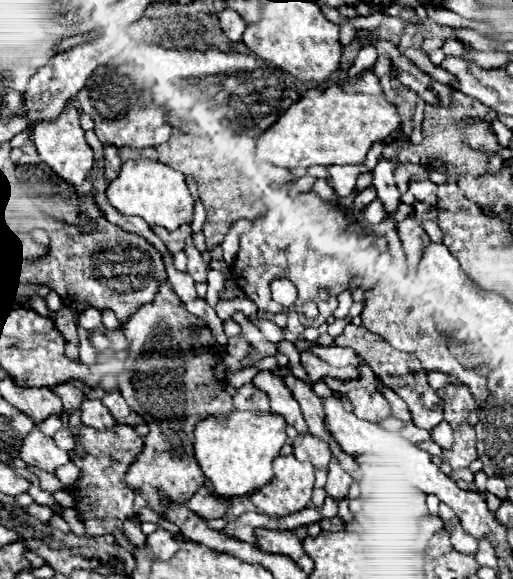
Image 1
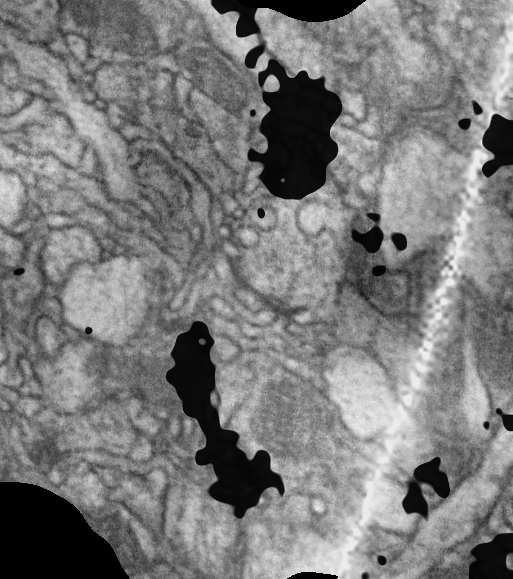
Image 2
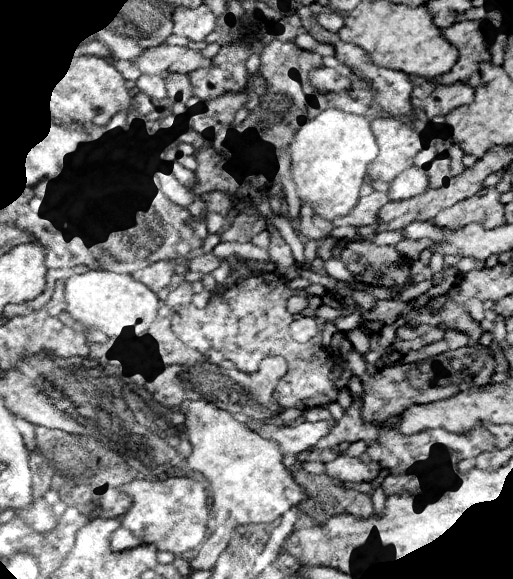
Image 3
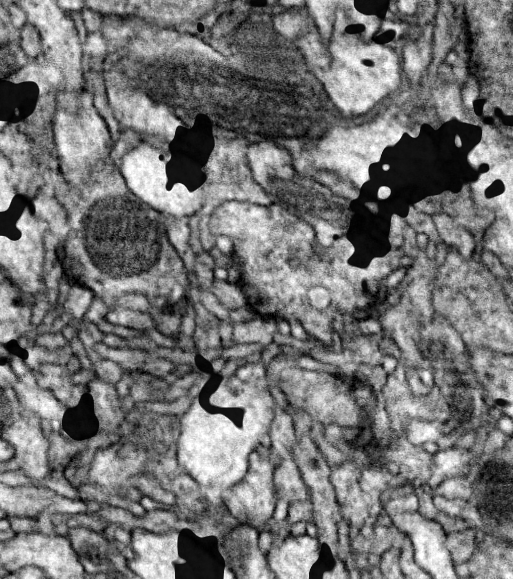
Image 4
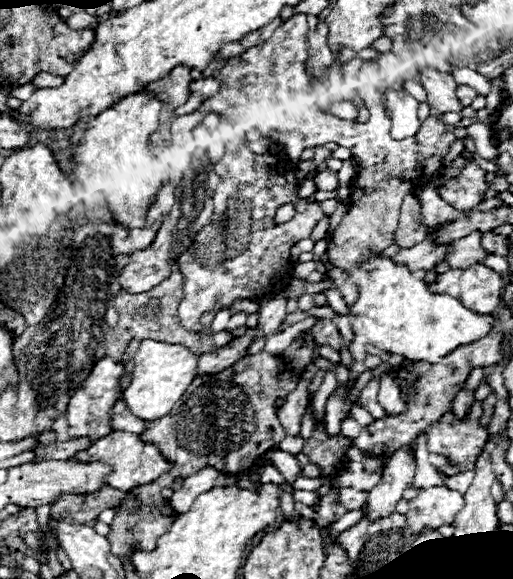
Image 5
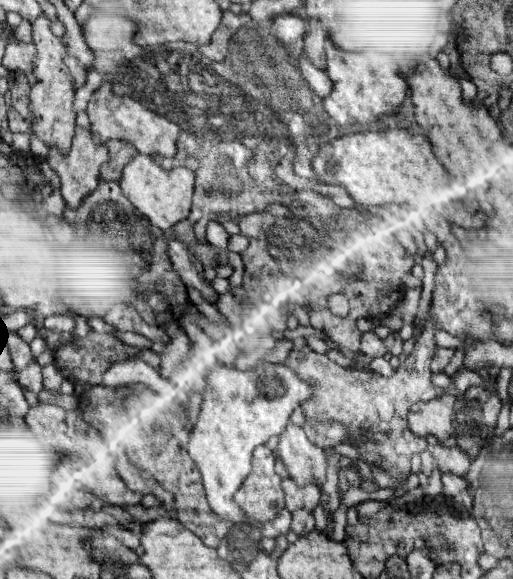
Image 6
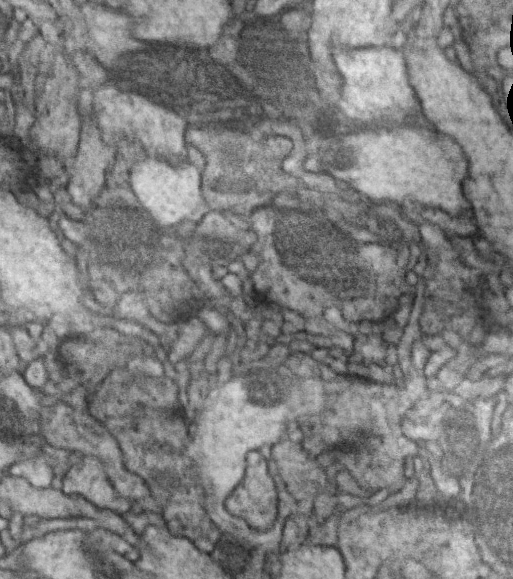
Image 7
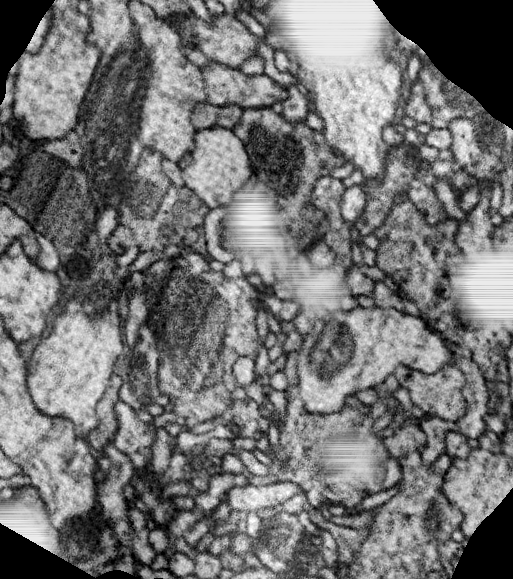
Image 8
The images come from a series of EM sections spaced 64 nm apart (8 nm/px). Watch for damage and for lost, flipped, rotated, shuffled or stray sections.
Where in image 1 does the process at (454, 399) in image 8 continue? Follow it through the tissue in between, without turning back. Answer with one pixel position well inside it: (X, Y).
(289, 492)

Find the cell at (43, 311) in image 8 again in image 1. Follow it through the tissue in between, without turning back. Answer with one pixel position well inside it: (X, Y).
(292, 34)

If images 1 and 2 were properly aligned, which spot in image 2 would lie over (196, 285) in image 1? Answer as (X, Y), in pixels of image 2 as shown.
(270, 347)

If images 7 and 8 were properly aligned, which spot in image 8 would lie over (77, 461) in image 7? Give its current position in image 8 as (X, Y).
(494, 219)

